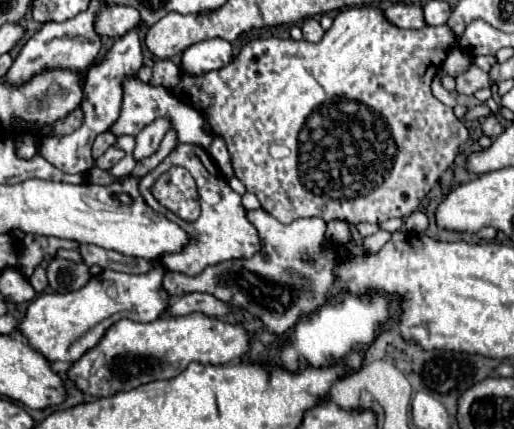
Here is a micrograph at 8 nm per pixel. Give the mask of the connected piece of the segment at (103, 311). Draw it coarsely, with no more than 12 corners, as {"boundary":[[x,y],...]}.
{"boundary":[[103,270],[39,294],[17,332],[47,360],[75,362],[107,322],[157,320],[169,294],[147,274]]}

